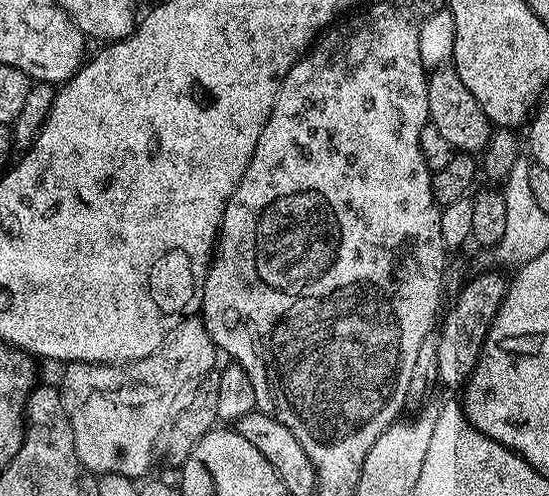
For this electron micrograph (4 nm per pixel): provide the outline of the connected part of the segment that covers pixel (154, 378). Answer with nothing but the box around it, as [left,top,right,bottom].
[60,315,220,479]

